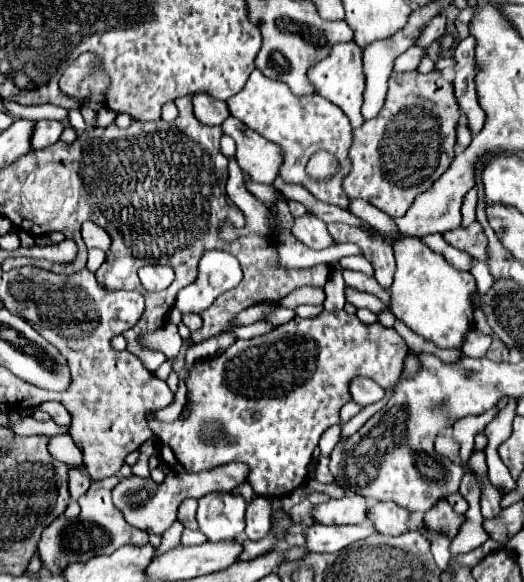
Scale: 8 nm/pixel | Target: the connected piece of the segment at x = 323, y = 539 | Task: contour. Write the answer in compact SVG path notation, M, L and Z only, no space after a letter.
M371 523L363 525L313 525L307 531L307 549L313 553L337 553L347 545L377 533Z

